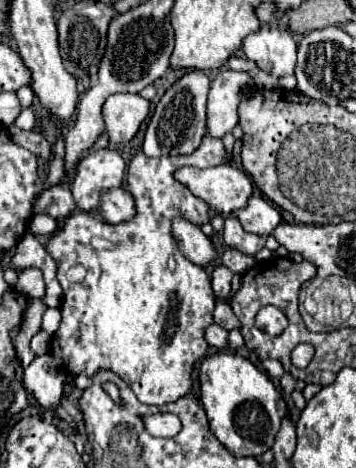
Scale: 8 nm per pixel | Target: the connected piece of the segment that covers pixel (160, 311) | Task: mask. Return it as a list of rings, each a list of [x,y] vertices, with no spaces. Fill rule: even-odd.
[[[204,136],[204,142],[198,150],[184,158],[148,158],[138,152],[126,172],[128,190],[136,202],[136,218],[132,222],[124,222],[120,226],[106,224],[96,220],[94,214],[84,214],[80,210],[70,216],[64,226],[50,238],[48,252],[58,262],[58,280],[64,288],[62,300],[62,324],[52,340],[52,352],[62,360],[66,374],[86,374],[92,376],[100,368],[108,368],[116,372],[138,396],[142,404],[162,406],[174,402],[176,398],[188,394],[192,386],[192,370],[198,360],[206,356],[208,344],[204,340],[204,326],[212,324],[212,298],[214,292],[210,288],[208,274],[192,264],[174,244],[170,232],[170,220],[176,216],[186,218],[194,224],[208,222],[208,204],[196,198],[188,188],[178,184],[172,174],[180,166],[210,166],[222,164],[226,158],[226,150],[222,140]],[[92,238],[102,238],[114,244],[112,250],[96,250],[92,246]],[[72,266],[84,266],[86,278],[82,282],[70,282],[66,272]]]

